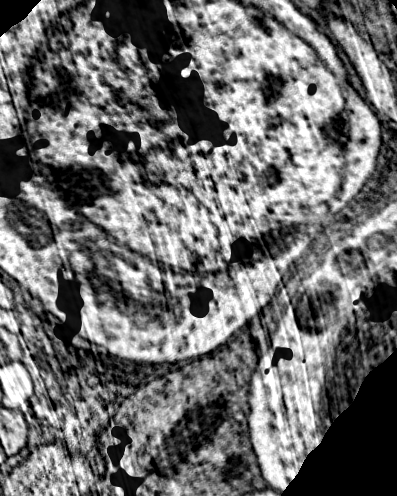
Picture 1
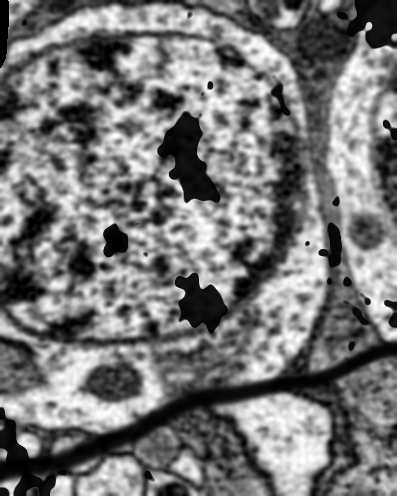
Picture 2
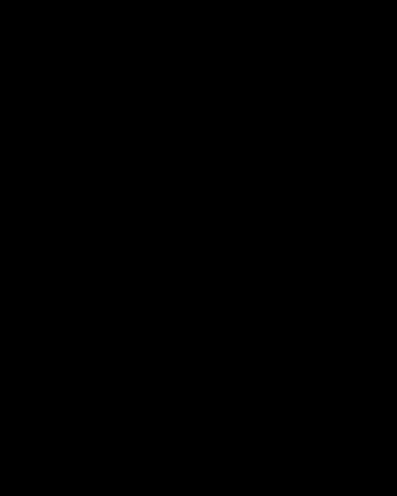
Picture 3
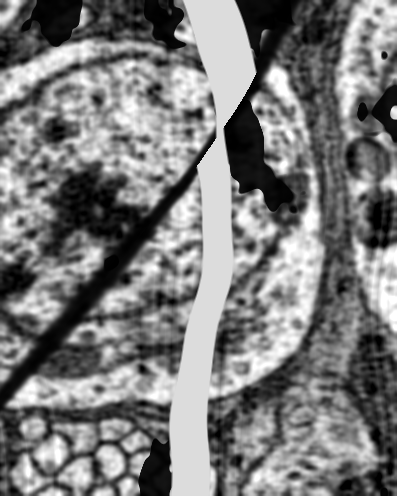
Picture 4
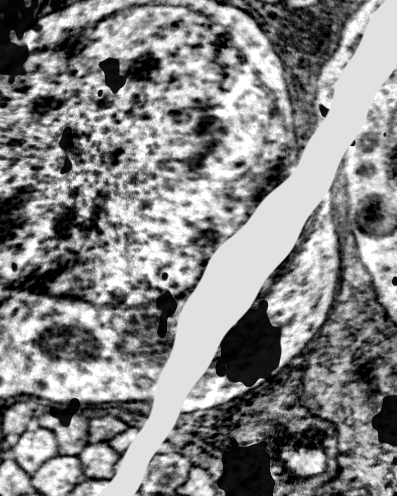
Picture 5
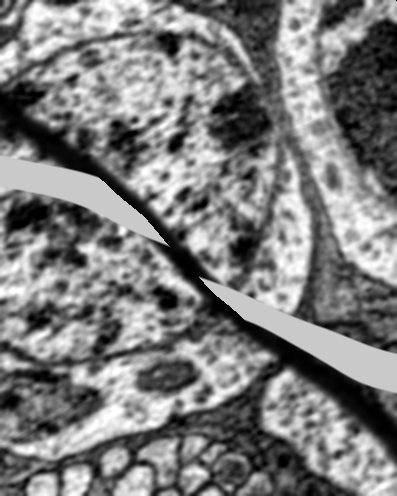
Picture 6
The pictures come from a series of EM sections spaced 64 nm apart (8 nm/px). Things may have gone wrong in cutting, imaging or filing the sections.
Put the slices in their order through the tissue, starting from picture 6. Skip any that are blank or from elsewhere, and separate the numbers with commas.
6, 2, 5, 1, 4

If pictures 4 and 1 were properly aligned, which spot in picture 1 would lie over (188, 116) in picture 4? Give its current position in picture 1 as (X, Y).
(283, 115)

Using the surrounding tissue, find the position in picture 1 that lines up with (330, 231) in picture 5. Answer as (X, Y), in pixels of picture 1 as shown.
(277, 283)

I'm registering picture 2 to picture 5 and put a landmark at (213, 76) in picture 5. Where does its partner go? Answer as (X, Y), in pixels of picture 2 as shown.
(235, 108)

